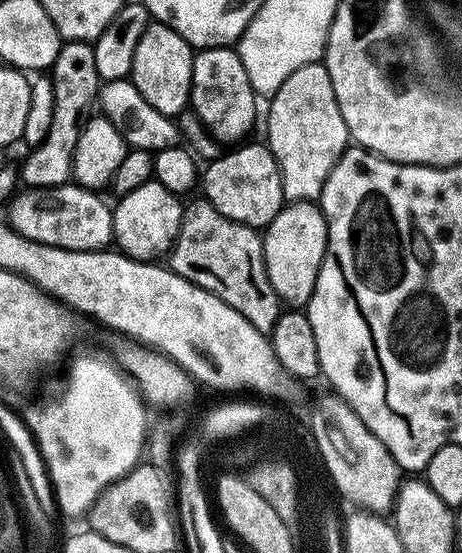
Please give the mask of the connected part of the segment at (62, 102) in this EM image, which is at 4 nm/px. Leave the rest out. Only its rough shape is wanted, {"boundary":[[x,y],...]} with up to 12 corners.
{"boundary":[[66,41],[52,66],[46,138],[20,165],[21,184],[55,189],[100,88],[91,42]]}

